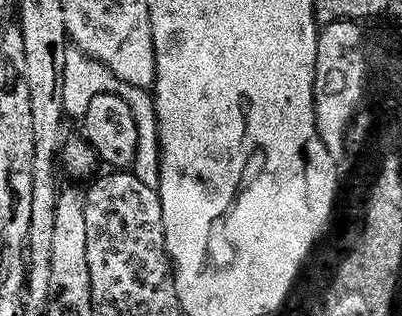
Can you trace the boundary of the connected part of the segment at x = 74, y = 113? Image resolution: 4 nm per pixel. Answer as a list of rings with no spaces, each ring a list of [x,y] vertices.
[[[73,47],[68,50],[66,55],[66,66],[63,67],[63,107],[65,108],[65,117],[77,117],[83,119],[87,115],[87,107],[91,107],[91,103],[95,100],[95,95],[103,95],[104,93],[118,93],[125,100],[127,107],[131,107],[131,115],[135,115],[135,127],[139,131],[139,147],[135,151],[135,159],[131,166],[133,176],[139,179],[139,183],[152,189],[160,190],[161,188],[161,136],[159,135],[159,121],[157,119],[157,105],[153,102],[152,96],[146,90],[136,89],[130,85],[125,85],[108,69],[103,67],[97,61],[81,52],[80,49]]]

